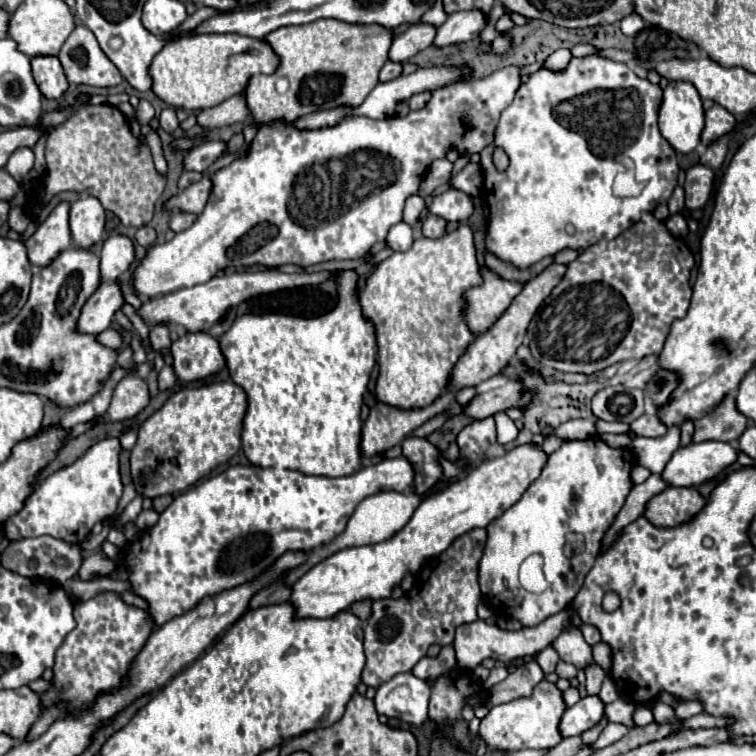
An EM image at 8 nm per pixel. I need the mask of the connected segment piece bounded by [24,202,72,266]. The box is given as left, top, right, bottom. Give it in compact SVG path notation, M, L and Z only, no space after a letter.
M60 202L48 216L42 220L36 228L36 232L24 240L24 246L28 250L28 258L38 264L46 266L52 262L62 250L66 250L72 242L70 226L68 226L68 202Z

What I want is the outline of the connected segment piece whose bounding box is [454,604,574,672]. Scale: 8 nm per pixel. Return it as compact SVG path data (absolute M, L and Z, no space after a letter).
M570 604L562 612L546 618L542 624L532 626L532 628L520 628L516 632L500 630L498 626L486 624L484 620L462 624L456 630L456 638L454 638L454 650L456 650L456 658L458 658L458 668L462 668L466 672L472 672L484 658L494 658L494 660L500 660L500 662L512 662L516 658L534 656L534 654L542 652L546 646L550 646L560 636L560 632L570 624L572 614L574 614L574 608Z

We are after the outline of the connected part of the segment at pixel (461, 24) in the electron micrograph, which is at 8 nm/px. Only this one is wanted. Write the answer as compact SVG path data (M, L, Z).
M464 10L454 12L448 20L438 26L438 34L434 38L434 46L450 46L458 42L468 42L476 38L486 26L486 14L482 10Z

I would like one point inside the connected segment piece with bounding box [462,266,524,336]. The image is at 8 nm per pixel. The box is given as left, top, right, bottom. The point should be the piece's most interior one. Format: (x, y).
(483, 305)

